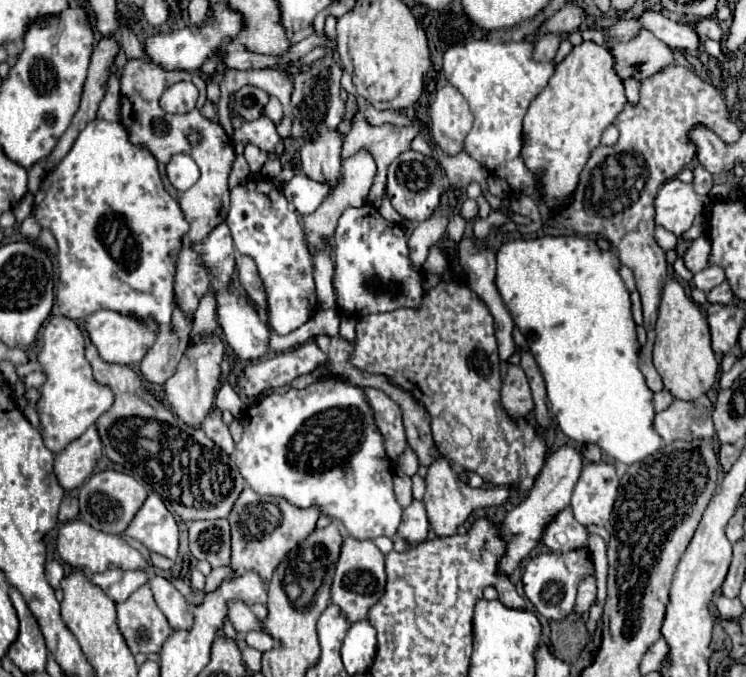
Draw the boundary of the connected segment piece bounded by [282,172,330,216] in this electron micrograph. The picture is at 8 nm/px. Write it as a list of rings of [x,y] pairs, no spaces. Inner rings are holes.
[[[294,174],[292,180],[288,180],[284,184],[284,196],[290,204],[294,204],[294,208],[298,210],[300,216],[312,214],[322,202],[324,198],[330,194],[328,186],[320,186],[320,182],[312,182],[310,178],[304,178],[304,174]]]

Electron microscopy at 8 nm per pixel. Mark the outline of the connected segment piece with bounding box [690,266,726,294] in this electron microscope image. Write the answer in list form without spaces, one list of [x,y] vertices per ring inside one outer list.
[[[710,266],[710,268],[706,268],[706,270],[702,270],[702,272],[698,272],[698,274],[694,274],[694,278],[692,278],[692,286],[696,286],[696,288],[700,288],[702,292],[710,292],[714,286],[718,286],[718,284],[722,284],[726,280],[726,274],[724,274],[724,270],[720,268],[720,266]]]

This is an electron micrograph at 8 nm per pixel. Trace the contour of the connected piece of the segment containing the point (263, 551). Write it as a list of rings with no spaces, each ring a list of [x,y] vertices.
[[[244,488],[228,516],[232,528],[232,576],[236,578],[244,576],[246,572],[256,572],[268,586],[276,566],[284,560],[284,556],[316,528],[318,516],[320,510],[316,508],[300,510],[290,502],[284,502],[284,498],[260,496],[254,490]]]

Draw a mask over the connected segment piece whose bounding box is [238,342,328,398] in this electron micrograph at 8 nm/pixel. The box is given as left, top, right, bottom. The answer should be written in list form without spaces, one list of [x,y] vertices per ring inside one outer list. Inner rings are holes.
[[[308,342],[292,352],[282,352],[246,366],[238,374],[238,386],[244,396],[256,398],[268,388],[280,388],[290,384],[296,376],[312,372],[318,364],[328,364],[328,356],[316,342]]]

